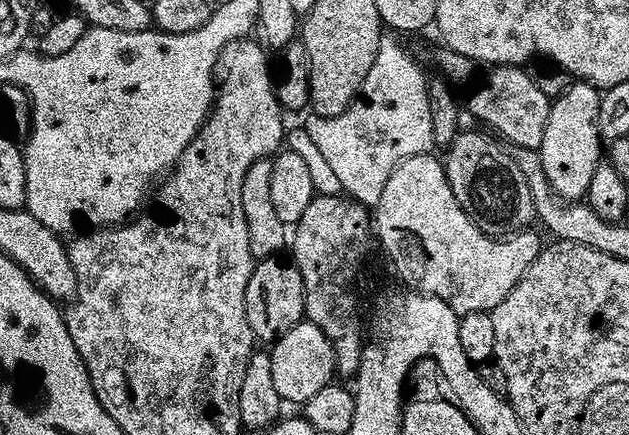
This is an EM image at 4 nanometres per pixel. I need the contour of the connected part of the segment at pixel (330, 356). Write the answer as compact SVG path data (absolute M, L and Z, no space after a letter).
M302 321L287 329L283 337L272 344L269 351L271 357L271 378L275 380L275 393L286 403L304 405L323 385L334 382L337 366L335 365L335 349L319 329L319 325Z

